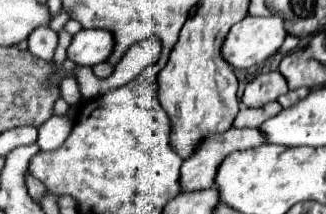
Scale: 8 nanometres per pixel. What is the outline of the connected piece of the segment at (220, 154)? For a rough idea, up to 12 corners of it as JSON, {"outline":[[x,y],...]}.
{"outline":[[231,128],[199,142],[181,166],[181,192],[211,188],[235,150],[263,144],[257,128]]}

